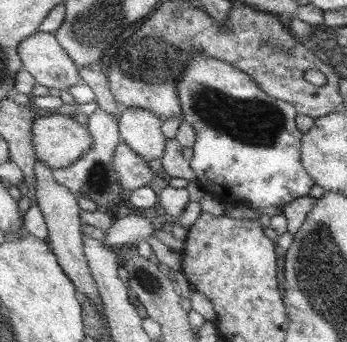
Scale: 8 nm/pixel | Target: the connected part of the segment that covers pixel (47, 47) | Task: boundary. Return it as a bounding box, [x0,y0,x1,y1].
[20,30,84,92]

